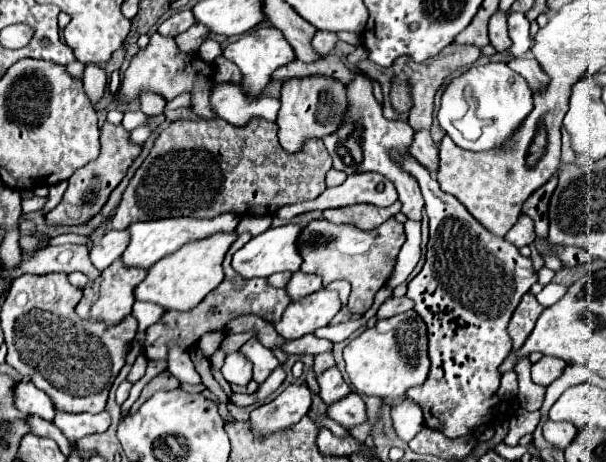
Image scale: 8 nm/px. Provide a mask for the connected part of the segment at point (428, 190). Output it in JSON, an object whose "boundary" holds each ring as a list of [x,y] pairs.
{"boundary":[[[396,149],[390,151],[390,157],[412,175],[422,191],[426,201],[426,213],[430,219],[430,239],[426,245],[426,263],[422,271],[408,283],[408,297],[416,303],[414,311],[424,319],[428,327],[428,357],[430,373],[420,387],[410,387],[406,397],[410,397],[424,415],[424,425],[440,431],[448,439],[458,439],[472,435],[480,425],[496,417],[496,391],[500,387],[498,367],[512,351],[512,341],[508,337],[508,321],[518,307],[522,295],[538,281],[538,275],[528,257],[522,257],[520,251],[508,243],[504,237],[492,235],[484,229],[454,195],[440,191],[438,181],[416,161],[412,155],[402,155]]]}

